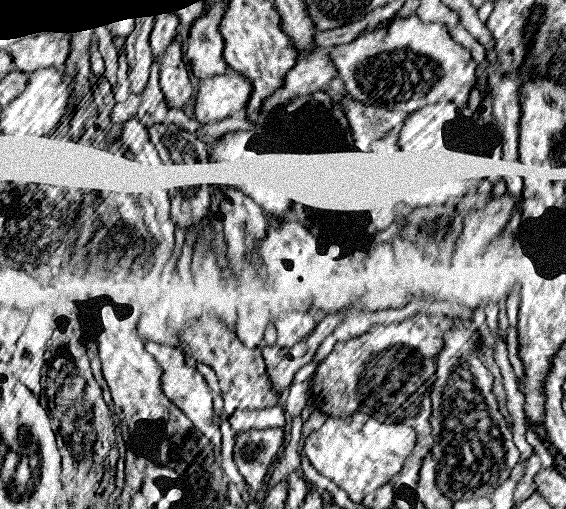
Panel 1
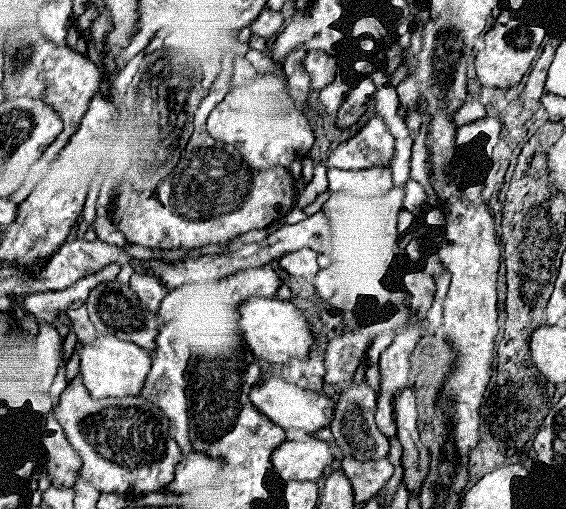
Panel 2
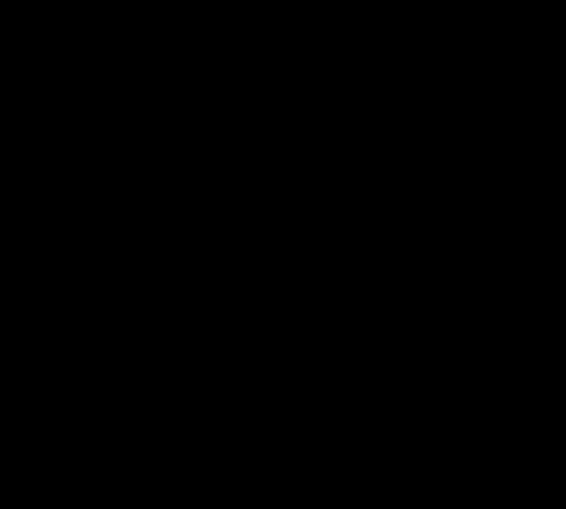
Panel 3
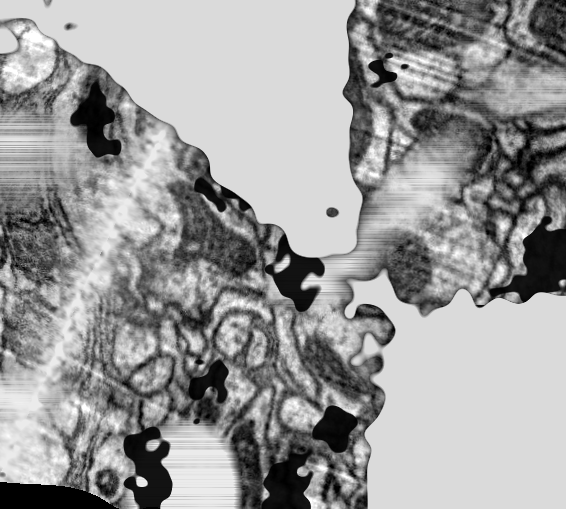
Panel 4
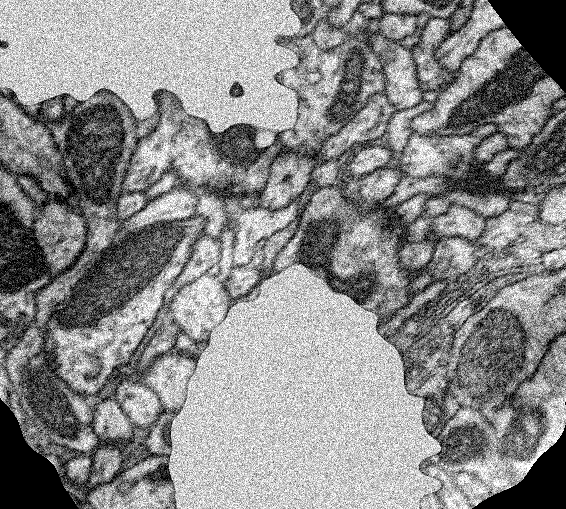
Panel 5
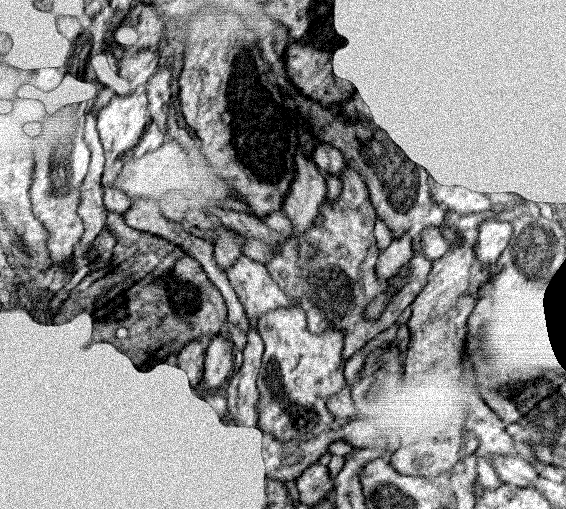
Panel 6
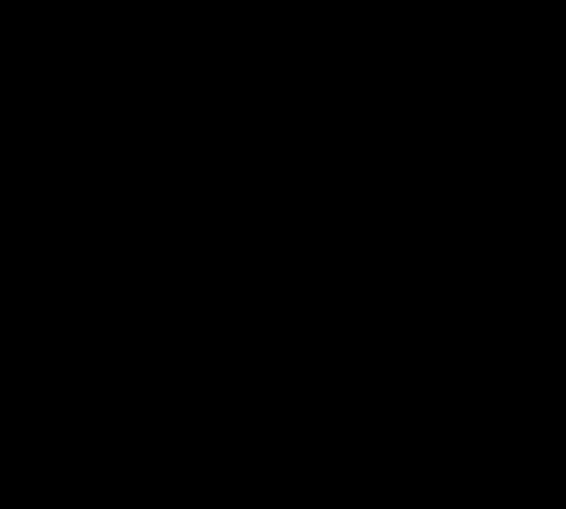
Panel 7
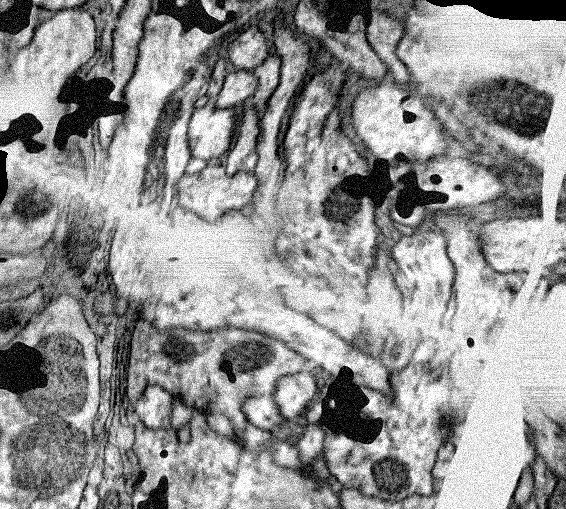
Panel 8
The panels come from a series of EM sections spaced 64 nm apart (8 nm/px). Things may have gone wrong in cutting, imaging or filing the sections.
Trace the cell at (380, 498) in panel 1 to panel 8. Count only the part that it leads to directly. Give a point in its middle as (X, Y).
(446, 457)

